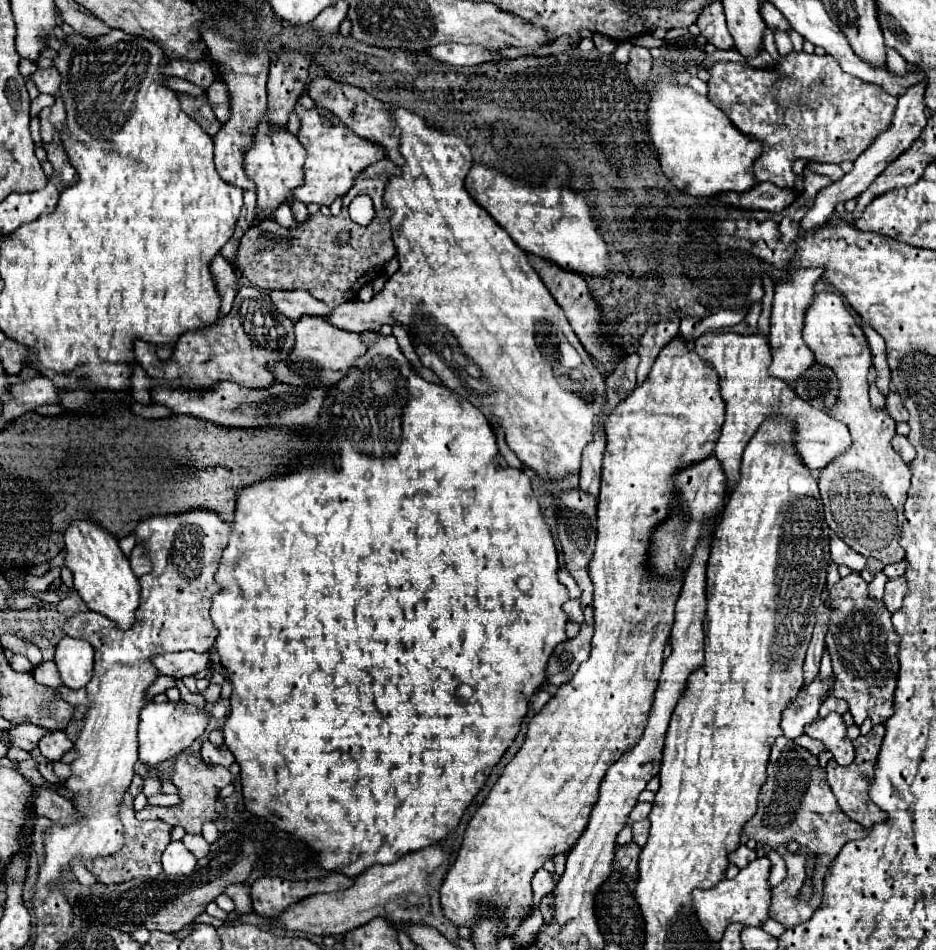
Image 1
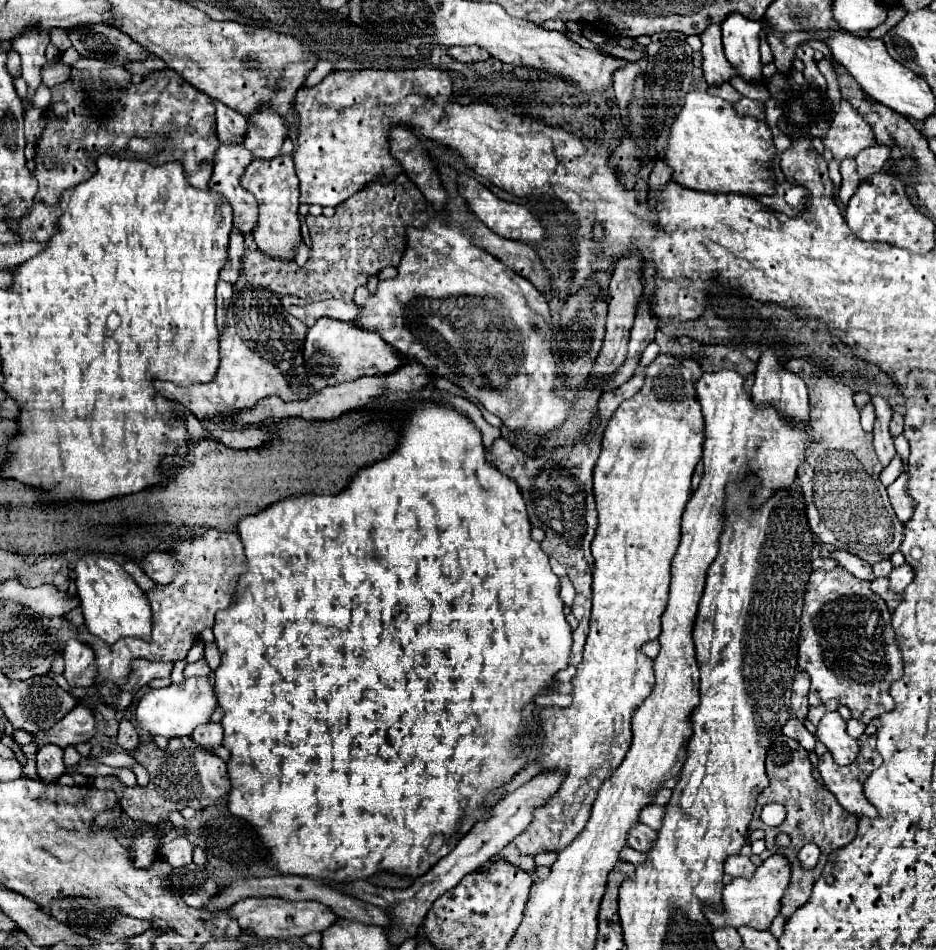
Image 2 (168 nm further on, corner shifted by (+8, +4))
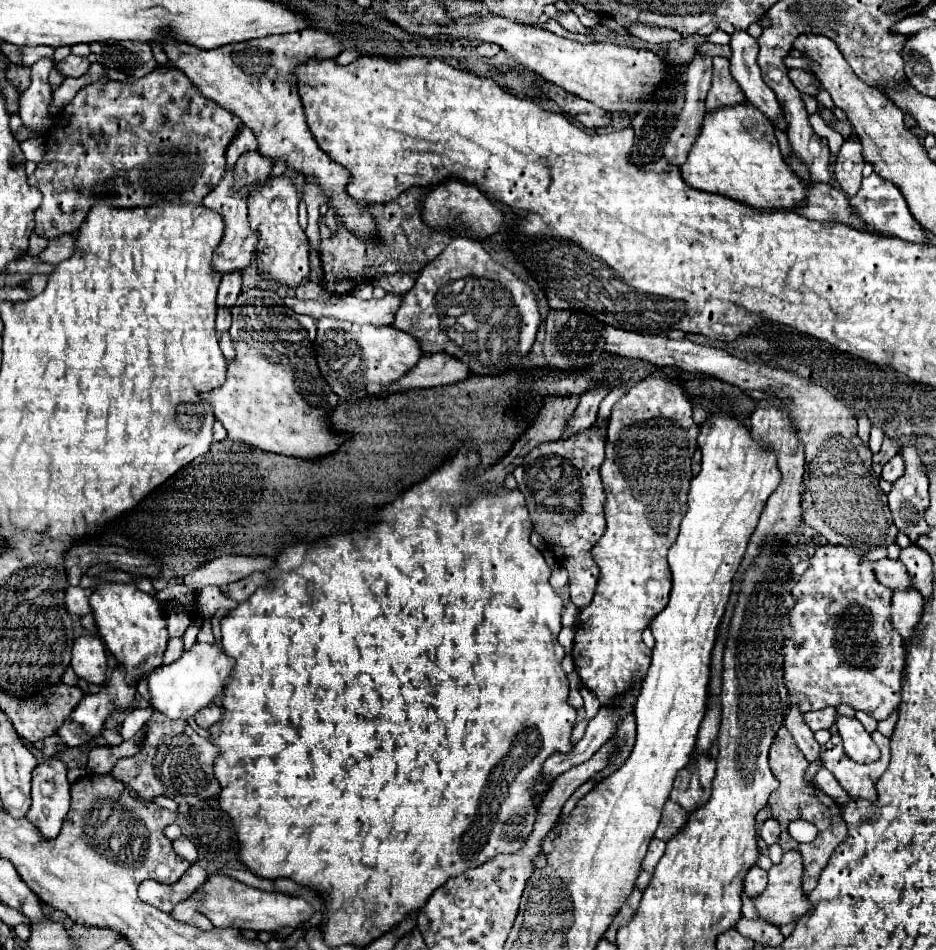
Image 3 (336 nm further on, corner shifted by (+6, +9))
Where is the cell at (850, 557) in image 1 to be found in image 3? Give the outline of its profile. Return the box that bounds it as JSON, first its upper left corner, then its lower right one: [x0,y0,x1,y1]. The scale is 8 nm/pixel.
[874,560,914,590]

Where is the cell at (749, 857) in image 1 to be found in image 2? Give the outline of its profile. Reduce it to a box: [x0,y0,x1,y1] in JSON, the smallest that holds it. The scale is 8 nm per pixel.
[724,855,754,877]

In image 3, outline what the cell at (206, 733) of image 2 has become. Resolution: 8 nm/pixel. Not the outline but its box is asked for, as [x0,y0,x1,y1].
[194,704,220,728]

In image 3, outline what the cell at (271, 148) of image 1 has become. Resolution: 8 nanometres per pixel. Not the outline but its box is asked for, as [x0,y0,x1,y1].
[248,176,310,288]

